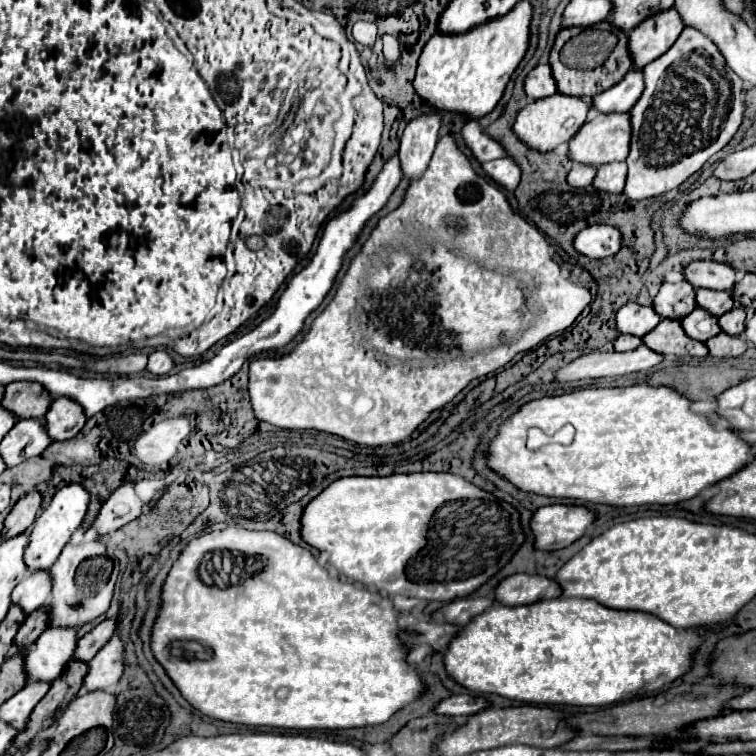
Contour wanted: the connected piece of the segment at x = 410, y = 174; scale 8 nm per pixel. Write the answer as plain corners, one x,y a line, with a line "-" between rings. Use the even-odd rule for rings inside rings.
435,111
429,115
421,115
407,125
399,147
399,161
401,161
401,173
409,181
419,179
427,171
427,165
439,139
437,137
439,125
441,117

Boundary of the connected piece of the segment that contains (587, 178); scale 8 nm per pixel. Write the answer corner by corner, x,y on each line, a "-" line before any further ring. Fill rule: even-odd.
573,163
569,175
567,175
567,183
575,189
581,189
581,187
587,187
591,185
591,179
595,177
595,167
593,165
579,165
579,163

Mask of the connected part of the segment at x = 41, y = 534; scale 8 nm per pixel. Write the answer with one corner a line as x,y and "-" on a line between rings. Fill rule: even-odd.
77,483
65,485
61,491
55,493
49,507
41,515
37,515
35,523
31,525
27,551
23,555
23,561
29,571
47,571
57,561
57,557
59,557
61,549
65,547
65,543
69,541
69,537
81,525
81,521
87,513
87,507
89,507
89,493

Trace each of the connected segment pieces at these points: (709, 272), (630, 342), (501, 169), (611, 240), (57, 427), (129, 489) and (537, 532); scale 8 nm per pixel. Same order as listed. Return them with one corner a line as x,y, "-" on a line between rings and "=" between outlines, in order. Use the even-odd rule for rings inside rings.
693,261
683,271
685,281
689,281
695,289
715,289
715,291
731,291
735,285
735,271
725,263
715,261
=
619,335
615,341
615,351
625,353
625,351
635,351
643,341
635,335
=
501,157
501,159
495,159
495,161
483,163
481,169
483,169
497,185
501,185
501,187
507,189
507,191
515,191
515,187
519,185
521,171
519,171
519,167
515,165
515,161
511,161
509,157
=
591,225
575,235
573,249
589,259
611,257
621,249
621,233
609,225
=
59,397
49,405
43,423
51,441
67,441
73,439
83,429
85,415
75,401
67,397
=
123,483
99,509
93,527
97,529
99,537
123,527
125,523
137,519
143,513
145,503
135,495
133,483
=
547,505
547,507
539,507
533,517
531,517
531,533
535,537
533,547
539,551
557,551
563,549
567,545
571,545
575,539
579,539
585,529
593,523
595,515
593,511
589,511
587,507
577,507
577,505

